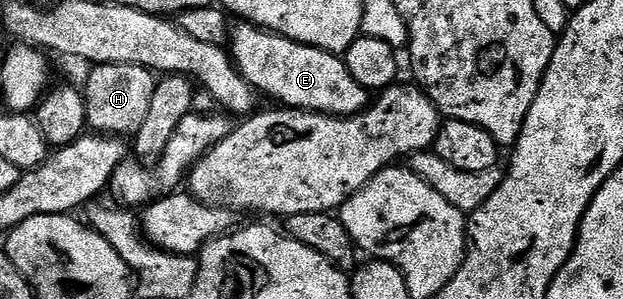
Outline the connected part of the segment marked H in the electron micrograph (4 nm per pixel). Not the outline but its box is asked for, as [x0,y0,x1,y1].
[82,64,158,137]

